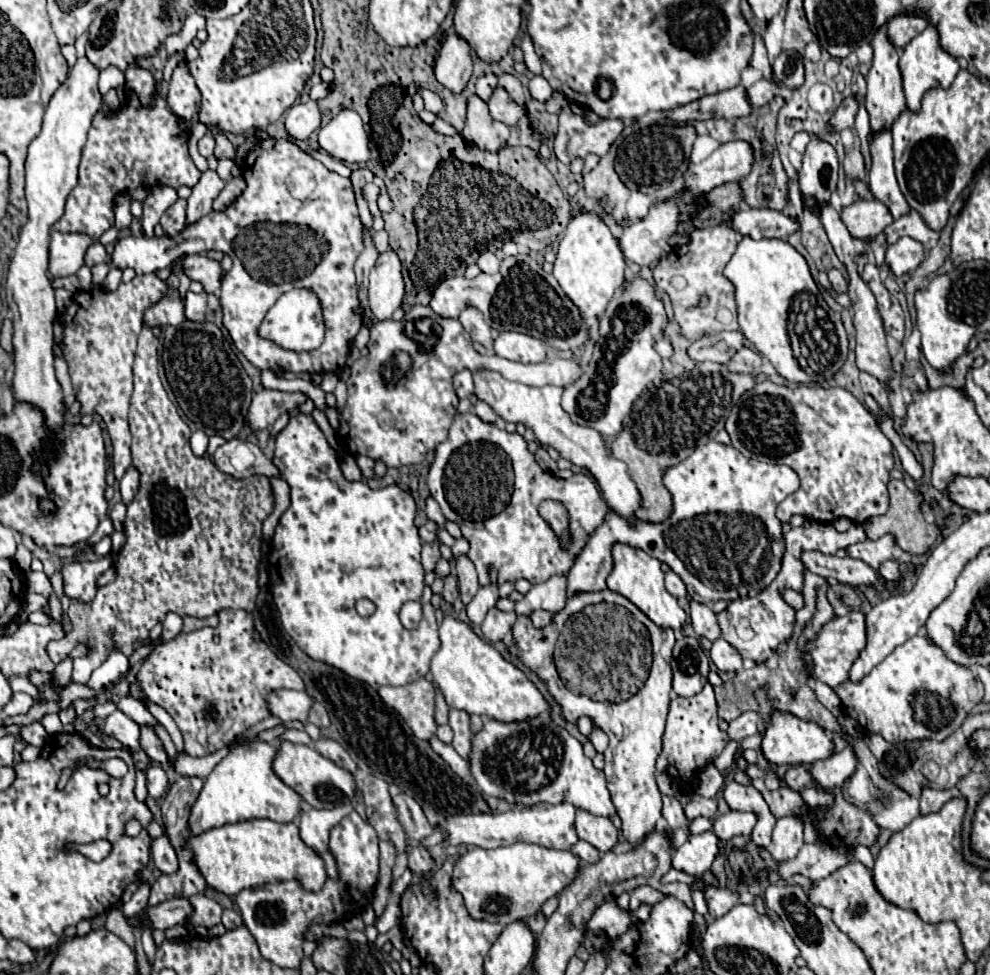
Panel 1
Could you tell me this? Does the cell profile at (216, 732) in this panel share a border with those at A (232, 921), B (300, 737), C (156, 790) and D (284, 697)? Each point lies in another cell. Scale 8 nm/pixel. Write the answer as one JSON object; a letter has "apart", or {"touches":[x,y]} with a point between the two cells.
{"A":"apart","B":"apart","C":"apart","D":{"touches":[274,690]}}

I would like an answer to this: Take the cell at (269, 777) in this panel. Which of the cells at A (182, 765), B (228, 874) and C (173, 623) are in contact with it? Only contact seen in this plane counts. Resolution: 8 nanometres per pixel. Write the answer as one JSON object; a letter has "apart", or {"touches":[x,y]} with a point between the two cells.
{"A":{"touches":[218,762]},"B":{"touches":[243,821]},"C":"apart"}

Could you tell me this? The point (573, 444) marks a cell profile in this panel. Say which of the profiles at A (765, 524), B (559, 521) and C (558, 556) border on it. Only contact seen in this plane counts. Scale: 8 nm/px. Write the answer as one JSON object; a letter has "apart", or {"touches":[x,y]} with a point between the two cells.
{"A":{"touches":[622,515]},"B":"apart","C":{"touches":[598,487]}}

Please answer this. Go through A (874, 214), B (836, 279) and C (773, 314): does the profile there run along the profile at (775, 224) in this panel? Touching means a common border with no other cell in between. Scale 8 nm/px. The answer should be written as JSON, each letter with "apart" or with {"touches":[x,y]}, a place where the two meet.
{"A":"apart","B":"apart","C":{"touches":[765,237]}}

